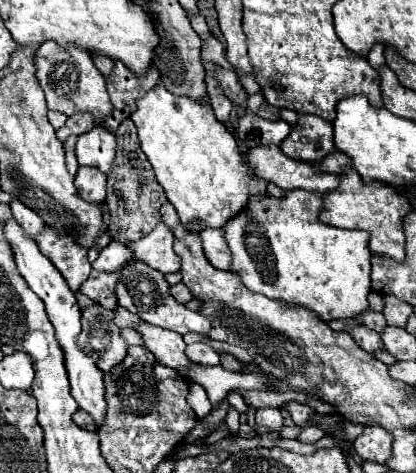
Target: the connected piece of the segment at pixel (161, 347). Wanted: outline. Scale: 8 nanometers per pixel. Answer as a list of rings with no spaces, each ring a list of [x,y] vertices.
[[[147,322],[137,326],[135,330],[143,334],[145,348],[151,350],[161,364],[171,366],[171,368],[175,368],[179,372],[193,364],[183,352],[185,350],[185,342],[183,342],[181,334],[175,334],[175,332],[163,330],[163,328],[155,328],[155,326],[147,324]]]

